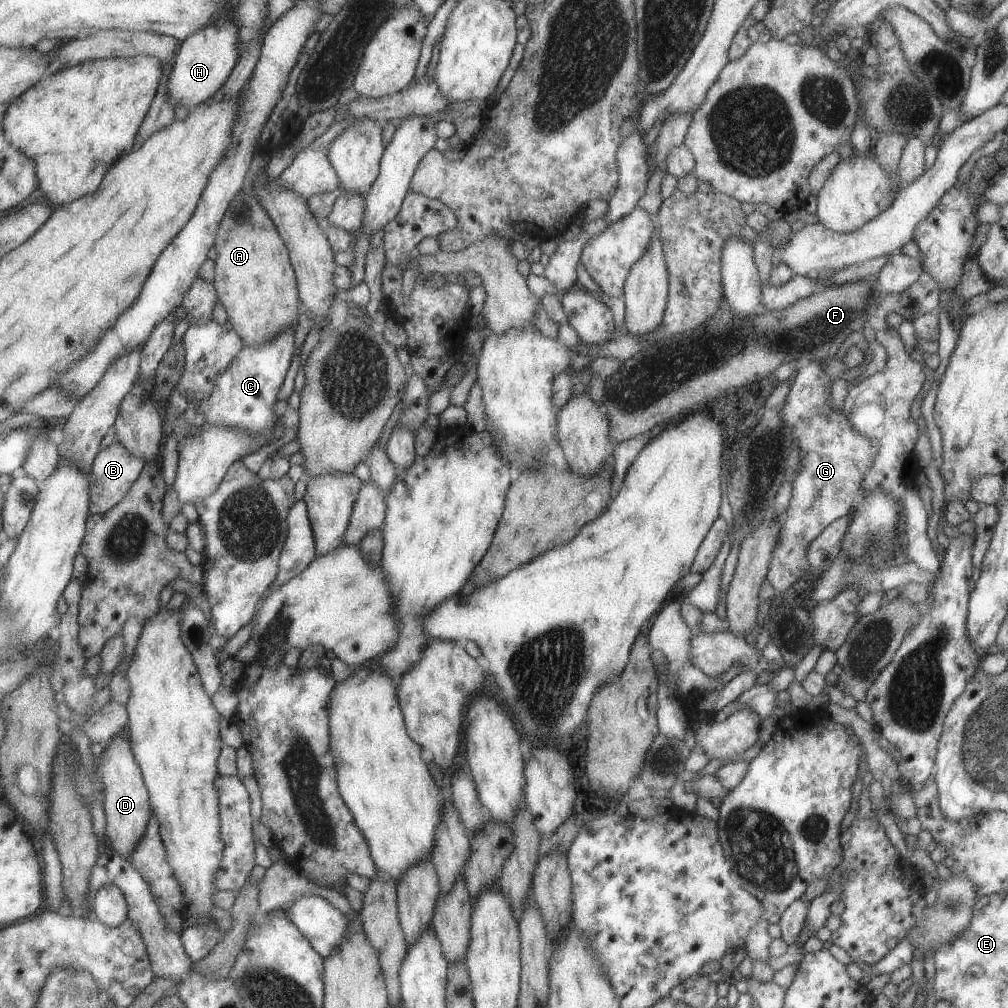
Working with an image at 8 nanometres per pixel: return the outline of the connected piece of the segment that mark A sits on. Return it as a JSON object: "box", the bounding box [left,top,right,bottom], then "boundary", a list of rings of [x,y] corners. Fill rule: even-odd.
{"box":[213,189,302,346],"boundary":[[[241,189],[225,210],[213,236],[213,248],[216,258],[213,260],[213,288],[218,301],[226,310],[226,318],[237,336],[243,340],[244,346],[257,346],[273,336],[293,328],[297,324],[297,316],[302,312],[297,290],[297,283],[289,255],[281,236],[273,221],[267,216],[258,200]]]}

